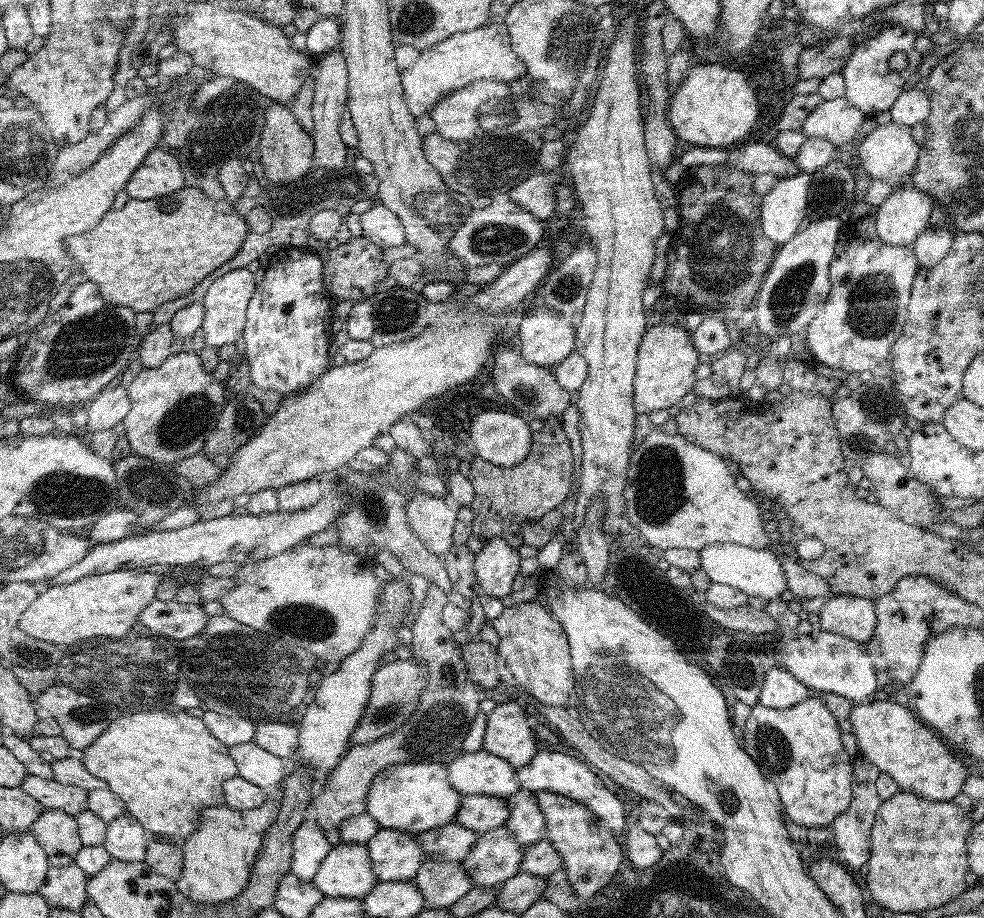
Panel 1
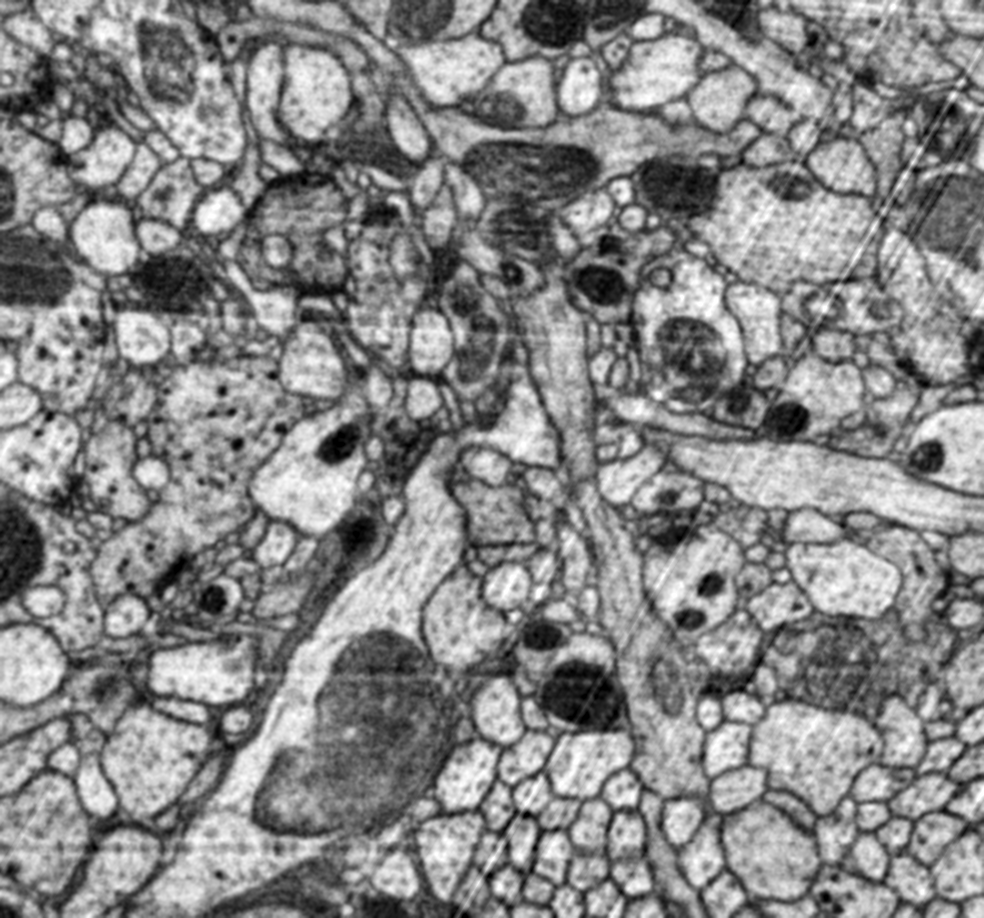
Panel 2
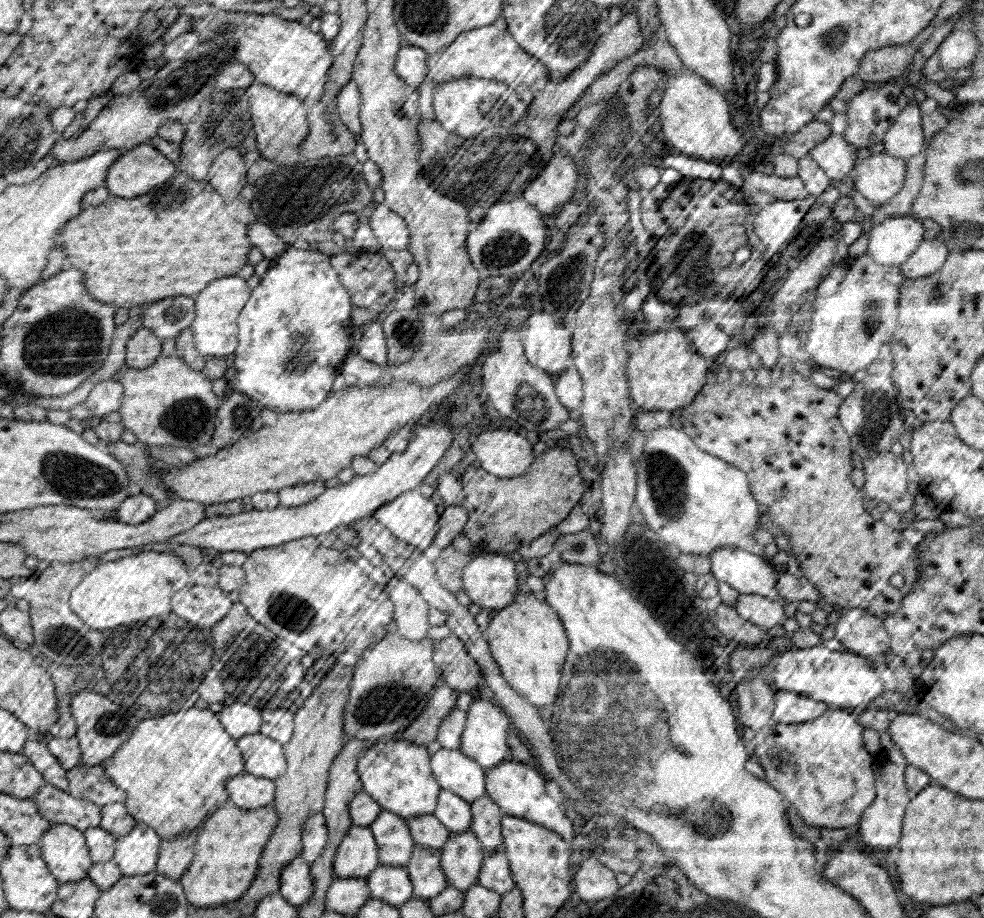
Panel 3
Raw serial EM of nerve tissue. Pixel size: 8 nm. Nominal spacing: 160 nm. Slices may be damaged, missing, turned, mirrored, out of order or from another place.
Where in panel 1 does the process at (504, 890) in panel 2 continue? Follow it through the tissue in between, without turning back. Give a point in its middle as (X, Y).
(521, 890)

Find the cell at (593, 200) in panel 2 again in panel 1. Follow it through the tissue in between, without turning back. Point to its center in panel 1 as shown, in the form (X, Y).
(381, 225)

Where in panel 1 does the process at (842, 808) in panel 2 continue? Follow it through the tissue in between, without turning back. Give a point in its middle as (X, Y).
(126, 840)

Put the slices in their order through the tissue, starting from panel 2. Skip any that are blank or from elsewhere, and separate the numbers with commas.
2, 3, 1

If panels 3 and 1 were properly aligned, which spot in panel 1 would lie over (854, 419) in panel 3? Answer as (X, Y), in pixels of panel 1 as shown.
(846, 414)

